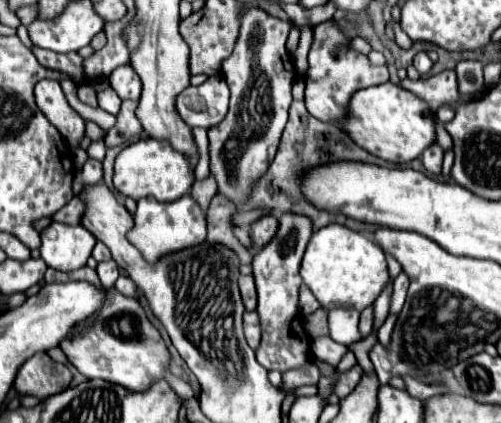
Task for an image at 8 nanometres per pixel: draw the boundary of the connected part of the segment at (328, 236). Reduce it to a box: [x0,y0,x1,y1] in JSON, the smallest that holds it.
[301,223,391,311]

